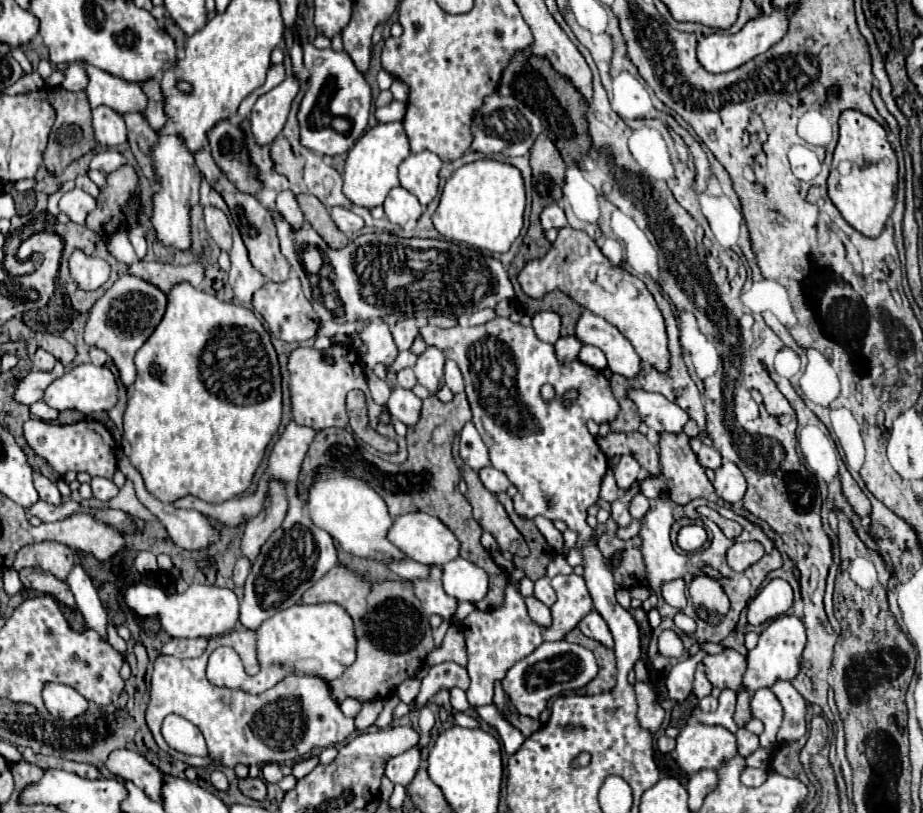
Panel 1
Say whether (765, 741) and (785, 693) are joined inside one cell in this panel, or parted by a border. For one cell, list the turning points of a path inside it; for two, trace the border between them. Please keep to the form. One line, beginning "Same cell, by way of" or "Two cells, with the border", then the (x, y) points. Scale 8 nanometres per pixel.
Two cells, with the border (770, 688), (783, 709), (782, 724), (777, 734), (777, 744)

